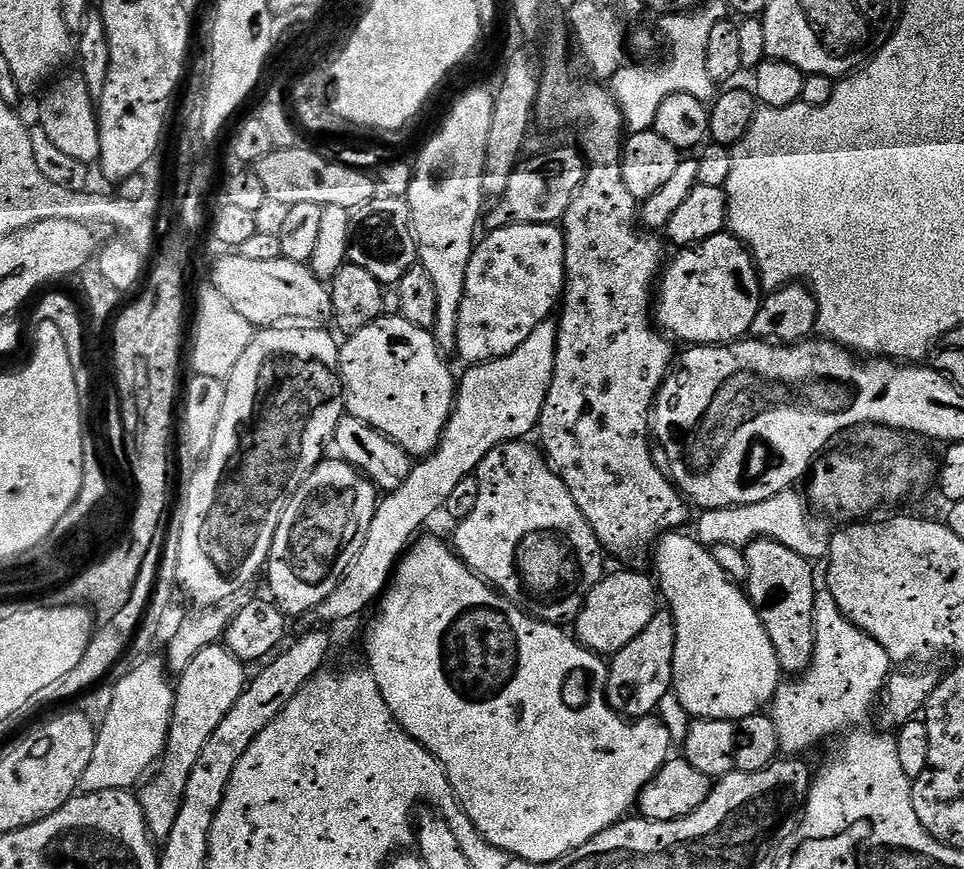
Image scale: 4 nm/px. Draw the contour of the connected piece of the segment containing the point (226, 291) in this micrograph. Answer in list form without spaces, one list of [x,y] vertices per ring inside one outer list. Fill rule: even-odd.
[[[224,254],[212,272],[215,291],[246,322],[263,330],[285,322],[316,322],[319,316],[328,316],[332,310],[332,294],[325,281],[312,273],[308,264],[299,264],[283,258],[274,262],[253,262],[239,254]]]

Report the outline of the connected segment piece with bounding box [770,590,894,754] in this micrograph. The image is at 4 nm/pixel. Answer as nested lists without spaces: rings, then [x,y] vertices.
[[[826,590],[817,591],[812,613],[816,635],[812,661],[799,678],[789,679],[792,680],[789,684],[788,681],[781,683],[770,705],[774,730],[778,730],[780,751],[784,754],[804,754],[800,752],[810,751],[815,744],[820,744],[823,740],[828,740],[831,736],[836,736],[839,732],[862,723],[871,712],[873,715],[884,691],[884,683],[888,681],[894,668],[886,650],[882,650],[882,646],[878,646],[874,638],[858,630],[858,626],[851,624],[842,614],[842,610],[838,610],[838,602],[834,602],[834,594]]]

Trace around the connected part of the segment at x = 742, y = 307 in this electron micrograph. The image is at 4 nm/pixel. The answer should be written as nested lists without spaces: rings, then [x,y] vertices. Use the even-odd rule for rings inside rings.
[[[722,231],[691,250],[675,254],[676,261],[663,269],[658,280],[654,316],[659,327],[669,337],[685,340],[688,346],[731,344],[747,337],[762,299],[760,273],[748,246],[737,236]]]

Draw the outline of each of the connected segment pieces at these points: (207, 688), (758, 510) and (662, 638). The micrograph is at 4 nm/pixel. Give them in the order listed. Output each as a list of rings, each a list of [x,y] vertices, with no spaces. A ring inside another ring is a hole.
[[[223,643],[206,646],[206,650],[200,651],[194,657],[194,662],[190,662],[190,666],[179,673],[174,684],[176,701],[164,754],[160,757],[158,767],[147,777],[138,792],[148,828],[157,841],[167,840],[170,830],[174,830],[180,801],[186,794],[186,778],[190,778],[190,770],[194,770],[194,762],[198,762],[198,754],[202,754],[210,734],[218,730],[222,718],[226,718],[234,702],[242,698],[242,690],[249,679],[249,669]]]
[[[789,490],[782,494],[774,494],[774,498],[766,498],[766,502],[761,504],[709,508],[701,511],[694,535],[705,546],[725,544],[735,548],[744,548],[753,540],[776,540],[809,562],[823,561],[827,557],[830,543],[830,528],[827,528],[829,525],[813,515],[807,499],[798,493],[799,491]]]
[[[660,610],[632,642],[611,657],[608,664],[608,701],[625,718],[653,715],[672,692],[672,659],[676,645],[676,622],[671,611]]]

